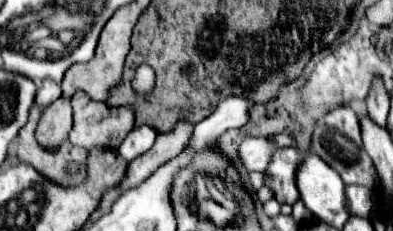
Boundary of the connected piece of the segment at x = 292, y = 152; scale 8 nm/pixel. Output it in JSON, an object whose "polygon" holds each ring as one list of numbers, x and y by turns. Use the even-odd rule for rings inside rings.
{"polygon":[[280,148,266,172,266,186,270,186,280,204,294,204,300,200,296,190,296,166,300,166,302,154,296,148]]}

